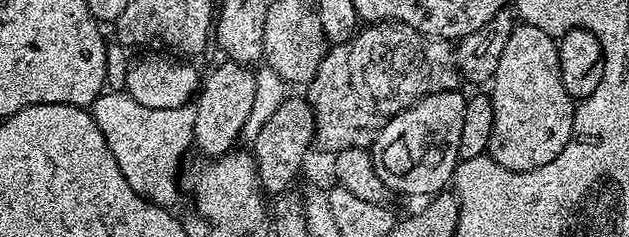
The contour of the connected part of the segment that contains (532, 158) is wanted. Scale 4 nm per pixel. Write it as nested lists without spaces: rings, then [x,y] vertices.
[[[520,22],[497,61],[497,73],[489,84],[493,105],[493,133],[487,154],[497,165],[514,171],[532,171],[549,165],[573,133],[576,100],[561,81],[561,61],[556,36]]]

